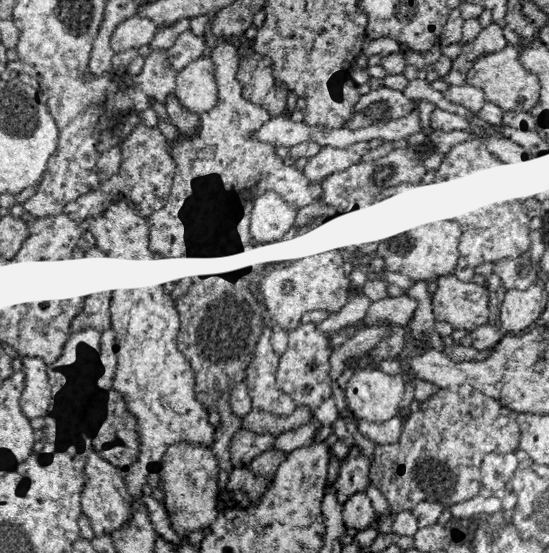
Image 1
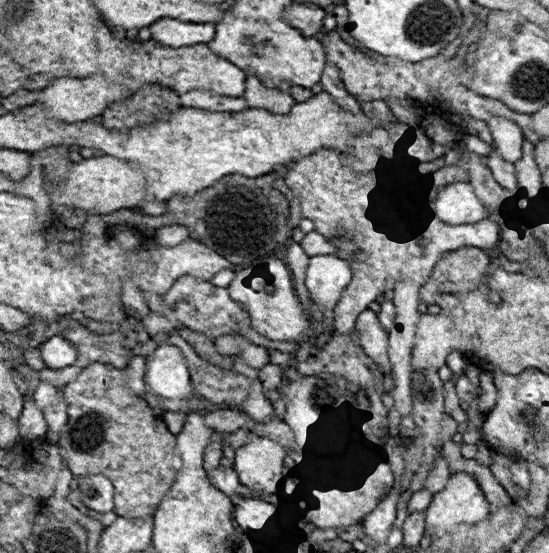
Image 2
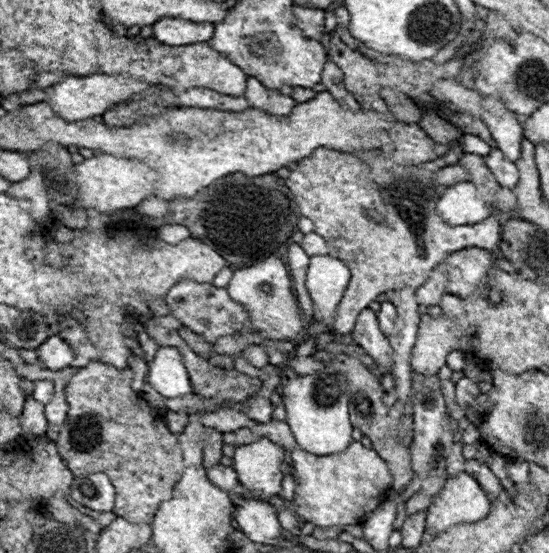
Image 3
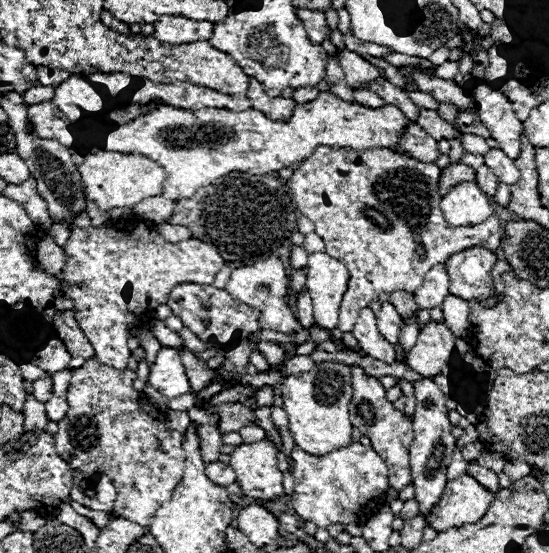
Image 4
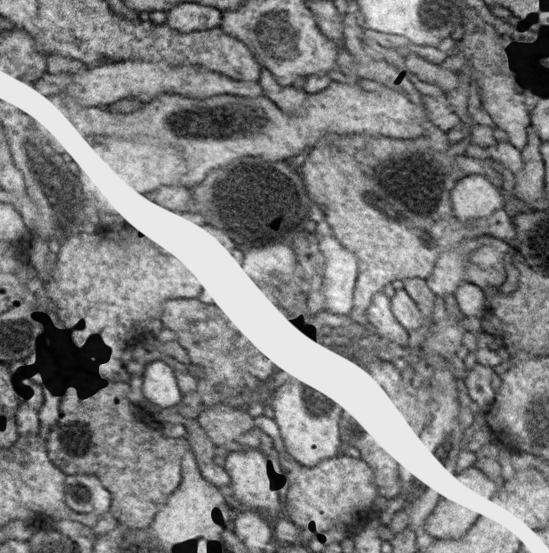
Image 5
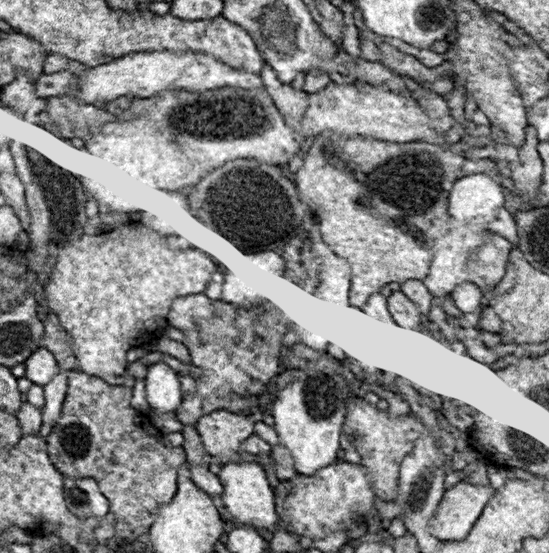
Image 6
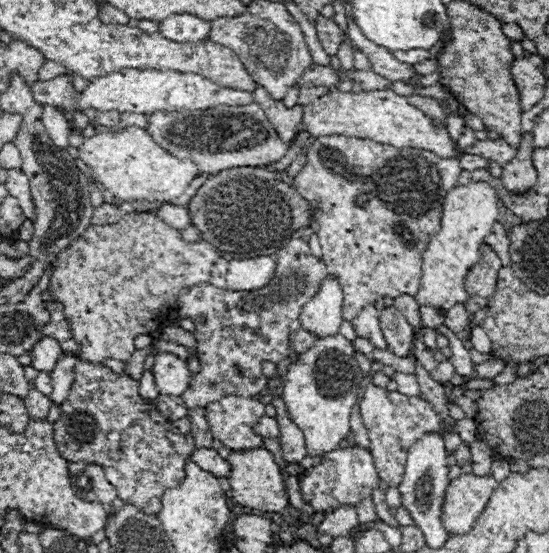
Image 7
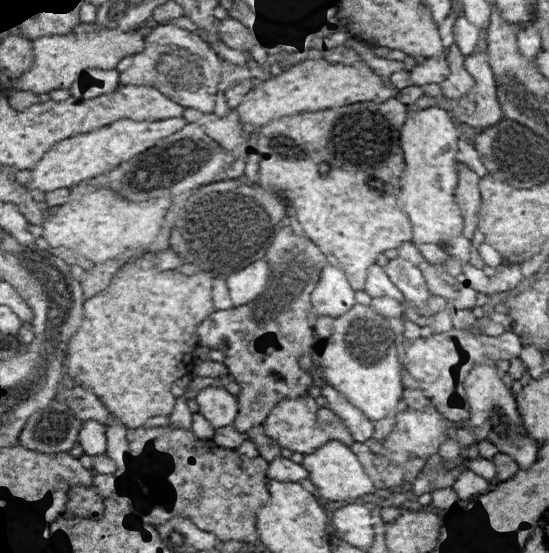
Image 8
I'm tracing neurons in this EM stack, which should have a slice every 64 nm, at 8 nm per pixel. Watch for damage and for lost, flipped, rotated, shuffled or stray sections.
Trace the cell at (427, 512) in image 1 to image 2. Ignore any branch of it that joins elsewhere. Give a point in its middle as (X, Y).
(56, 416)

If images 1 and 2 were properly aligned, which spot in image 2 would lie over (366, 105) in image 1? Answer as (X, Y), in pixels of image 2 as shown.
(428, 374)

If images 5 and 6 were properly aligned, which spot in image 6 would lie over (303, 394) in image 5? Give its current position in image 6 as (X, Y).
(304, 399)

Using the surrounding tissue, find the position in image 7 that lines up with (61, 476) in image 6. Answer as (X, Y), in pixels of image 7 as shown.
(68, 464)

